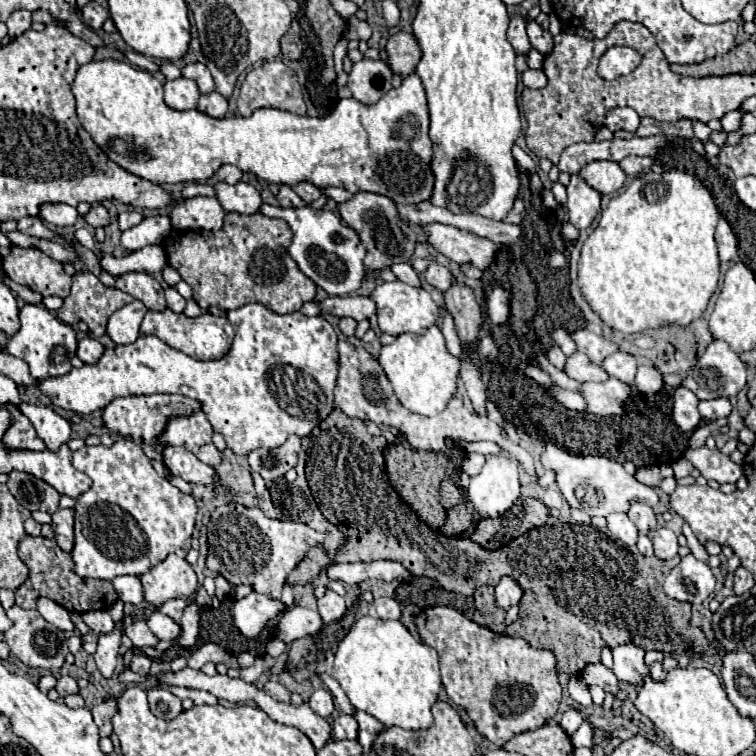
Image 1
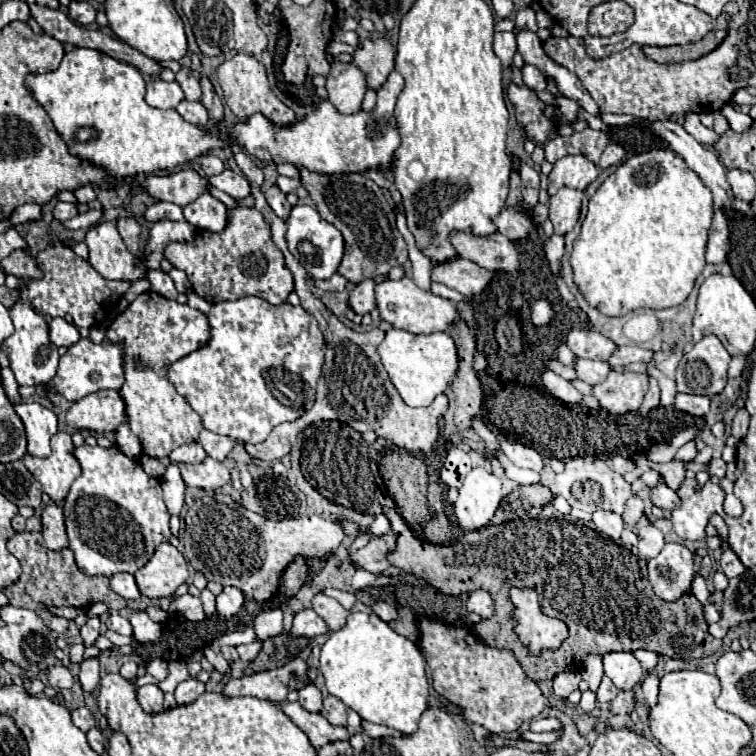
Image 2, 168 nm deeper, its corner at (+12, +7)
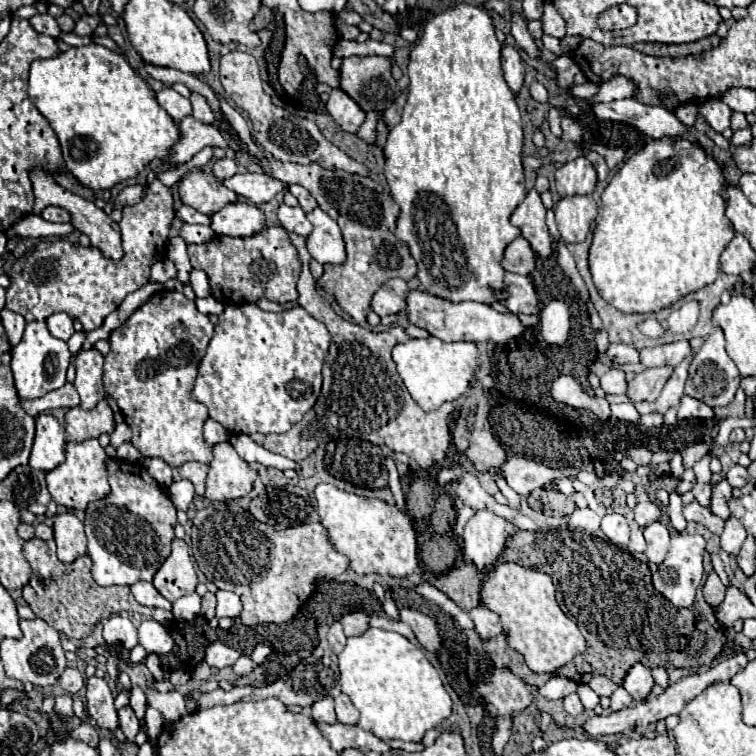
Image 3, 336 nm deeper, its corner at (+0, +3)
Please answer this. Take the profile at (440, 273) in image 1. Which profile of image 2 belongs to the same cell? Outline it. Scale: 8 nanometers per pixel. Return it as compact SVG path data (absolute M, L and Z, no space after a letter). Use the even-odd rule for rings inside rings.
M454 259L450 263L432 267L432 281L444 283L468 297L484 293L492 277L494 271L488 271L468 259Z

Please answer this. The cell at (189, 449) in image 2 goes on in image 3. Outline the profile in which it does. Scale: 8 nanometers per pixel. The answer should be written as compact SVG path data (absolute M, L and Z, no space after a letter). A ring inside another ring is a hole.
M186 461L182 467L180 467L180 475L184 479L190 479L196 487L196 495L204 495L204 481L206 481L206 475L208 475L208 465L206 463L200 463L200 461Z

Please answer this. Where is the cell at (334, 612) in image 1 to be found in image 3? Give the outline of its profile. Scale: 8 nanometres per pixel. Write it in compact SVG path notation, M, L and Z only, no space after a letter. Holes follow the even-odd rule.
M352 611L352 613L344 613L340 619L344 633L350 635L360 635L364 633L364 629L368 629L368 617L362 611Z

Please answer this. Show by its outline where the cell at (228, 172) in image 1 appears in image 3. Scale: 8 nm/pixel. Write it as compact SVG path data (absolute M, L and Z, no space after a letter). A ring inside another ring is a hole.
M224 157L224 159L216 159L214 165L212 165L212 169L214 169L216 179L224 181L224 179L228 179L228 177L232 177L236 173L236 163L234 163L234 159Z

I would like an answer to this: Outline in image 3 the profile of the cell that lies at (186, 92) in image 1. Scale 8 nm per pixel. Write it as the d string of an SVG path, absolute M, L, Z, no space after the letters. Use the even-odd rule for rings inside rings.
M164 87L160 93L158 93L158 103L170 113L170 117L174 121L182 121L186 115L192 113L192 105L190 105L190 99L188 97L182 97L180 93L176 93L172 87Z

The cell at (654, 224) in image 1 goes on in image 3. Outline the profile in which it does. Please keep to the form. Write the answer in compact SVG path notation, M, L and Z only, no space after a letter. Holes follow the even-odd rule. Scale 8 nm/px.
M650 141L640 153L632 155L622 165L622 169L612 177L606 191L602 193L602 211L596 219L596 229L594 229L594 237L592 237L592 245L590 245L590 253L588 253L590 273L592 273L594 285L596 285L598 293L602 295L602 299L606 303L614 305L616 309L620 309L622 313L656 313L656 311L676 303L678 299L686 297L688 293L694 293L694 291L706 287L708 283L712 283L718 277L720 255L734 237L734 227L728 221L728 217L724 215L726 205L724 205L724 199L720 197L722 185L724 185L724 175L722 175L722 169L718 167L718 163L714 159L710 159L704 153L704 149L688 145L688 141L676 141L676 145L672 145L672 141Z

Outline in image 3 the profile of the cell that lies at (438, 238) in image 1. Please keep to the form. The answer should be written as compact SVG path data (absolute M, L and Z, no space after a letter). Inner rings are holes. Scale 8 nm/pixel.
M516 237L504 251L504 257L500 261L504 271L518 273L518 275L530 275L534 271L534 251L528 245L524 237Z

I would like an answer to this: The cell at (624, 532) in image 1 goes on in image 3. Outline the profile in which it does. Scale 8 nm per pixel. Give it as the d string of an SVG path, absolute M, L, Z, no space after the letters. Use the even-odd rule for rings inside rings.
M606 515L606 517L602 519L602 531L604 531L604 535L606 535L614 545L627 547L630 531L628 531L626 519L624 519L622 515Z

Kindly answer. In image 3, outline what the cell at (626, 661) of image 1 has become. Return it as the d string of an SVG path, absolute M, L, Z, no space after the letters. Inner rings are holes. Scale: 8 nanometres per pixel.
M636 663L630 667L630 671L624 677L624 689L632 695L634 701L642 701L648 697L648 693L654 687L654 679L650 675L650 669L644 667L642 663Z

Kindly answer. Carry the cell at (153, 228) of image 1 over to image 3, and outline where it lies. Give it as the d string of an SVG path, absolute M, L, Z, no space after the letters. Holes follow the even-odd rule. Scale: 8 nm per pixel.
M182 205L182 207L176 211L176 217L178 217L182 223L204 223L204 225L210 223L210 217L208 217L208 215L202 215L202 213L198 213L196 209L192 209L192 207L188 207L188 205Z

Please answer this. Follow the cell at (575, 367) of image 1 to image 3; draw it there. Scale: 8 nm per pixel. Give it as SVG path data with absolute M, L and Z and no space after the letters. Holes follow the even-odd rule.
M610 369L600 377L600 385L606 393L614 393L614 395L624 395L626 389L626 379L624 379L624 371L622 369Z

